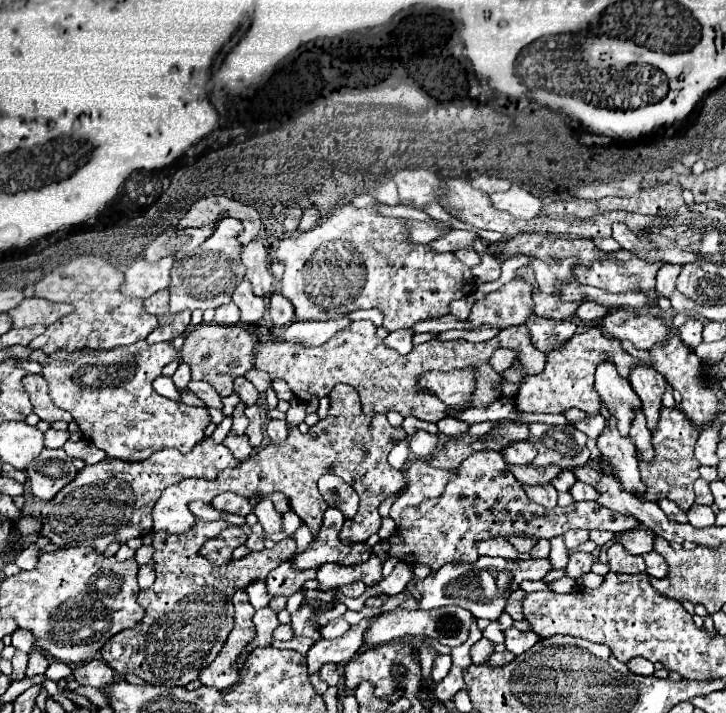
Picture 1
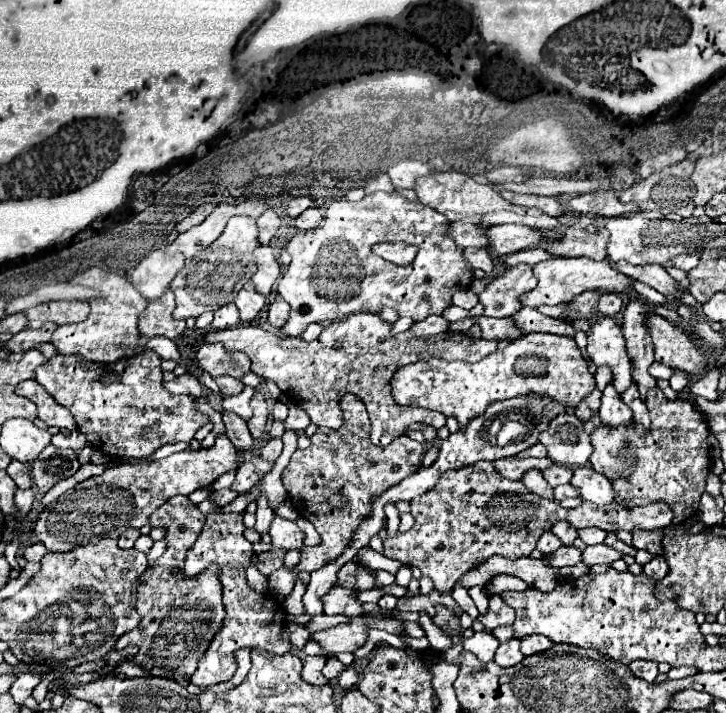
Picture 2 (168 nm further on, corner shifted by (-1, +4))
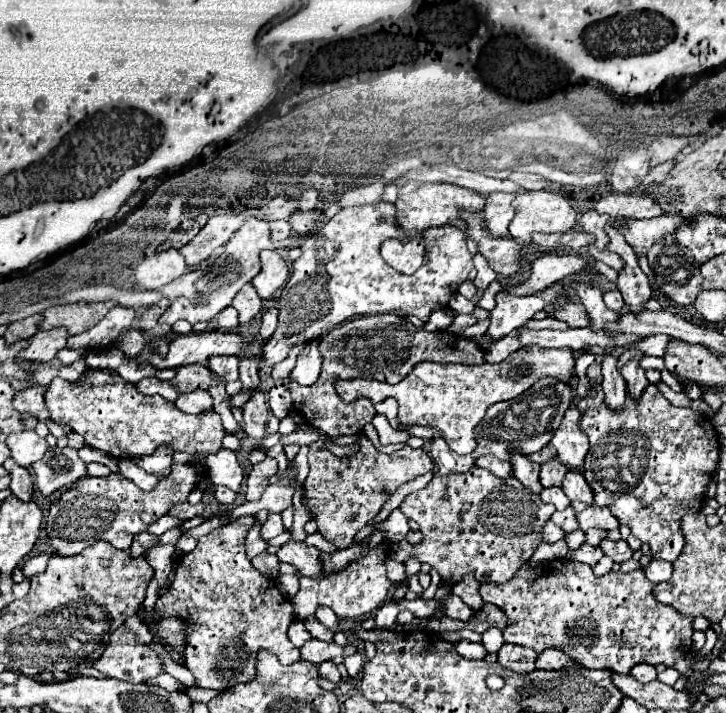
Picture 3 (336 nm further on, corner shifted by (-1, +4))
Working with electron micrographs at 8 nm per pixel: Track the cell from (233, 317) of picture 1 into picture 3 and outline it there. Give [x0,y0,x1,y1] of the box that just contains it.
[216,307,238,331]

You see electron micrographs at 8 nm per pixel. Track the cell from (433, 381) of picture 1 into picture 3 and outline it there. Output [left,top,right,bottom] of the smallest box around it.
[336,347,574,455]

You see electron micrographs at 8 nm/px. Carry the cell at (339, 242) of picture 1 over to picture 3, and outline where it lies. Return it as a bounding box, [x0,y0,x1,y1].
[262,201,474,367]

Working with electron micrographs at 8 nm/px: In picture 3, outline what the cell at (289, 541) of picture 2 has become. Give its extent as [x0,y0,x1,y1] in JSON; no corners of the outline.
[278,541,324,579]

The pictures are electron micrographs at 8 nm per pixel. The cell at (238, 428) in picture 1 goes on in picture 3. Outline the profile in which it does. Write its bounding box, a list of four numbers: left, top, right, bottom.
[240,357,260,391]

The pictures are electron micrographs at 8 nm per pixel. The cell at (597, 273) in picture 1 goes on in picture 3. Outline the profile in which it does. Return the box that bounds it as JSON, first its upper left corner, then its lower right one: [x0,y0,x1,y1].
[486,283,562,341]

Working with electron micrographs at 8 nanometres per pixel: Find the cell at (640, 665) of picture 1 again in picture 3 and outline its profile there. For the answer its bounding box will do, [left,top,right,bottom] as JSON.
[630,665,656,683]

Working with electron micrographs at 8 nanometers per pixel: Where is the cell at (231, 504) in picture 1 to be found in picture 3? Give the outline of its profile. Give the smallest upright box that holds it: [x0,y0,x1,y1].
[214,487,236,505]

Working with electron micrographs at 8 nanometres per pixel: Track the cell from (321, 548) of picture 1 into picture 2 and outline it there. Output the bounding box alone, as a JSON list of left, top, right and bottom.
[356,547,402,575]

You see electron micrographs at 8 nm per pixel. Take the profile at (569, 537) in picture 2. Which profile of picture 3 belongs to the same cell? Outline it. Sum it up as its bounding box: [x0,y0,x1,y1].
[552,507,578,533]

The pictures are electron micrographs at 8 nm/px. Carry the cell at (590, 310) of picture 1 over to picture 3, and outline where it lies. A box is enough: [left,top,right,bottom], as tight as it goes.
[604,289,626,313]

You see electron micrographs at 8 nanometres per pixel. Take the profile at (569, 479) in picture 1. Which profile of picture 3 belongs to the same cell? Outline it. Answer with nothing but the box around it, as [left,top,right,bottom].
[540,459,568,487]

